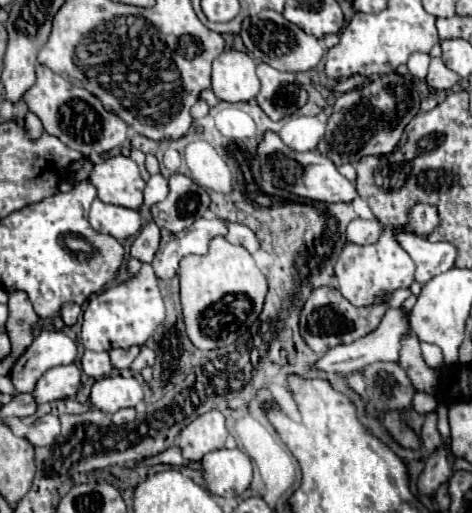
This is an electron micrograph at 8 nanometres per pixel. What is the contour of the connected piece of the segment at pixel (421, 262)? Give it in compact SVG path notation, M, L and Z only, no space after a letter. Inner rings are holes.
M398 234L398 242L416 262L416 282L420 284L454 268L456 246L450 242L430 242L414 234Z

